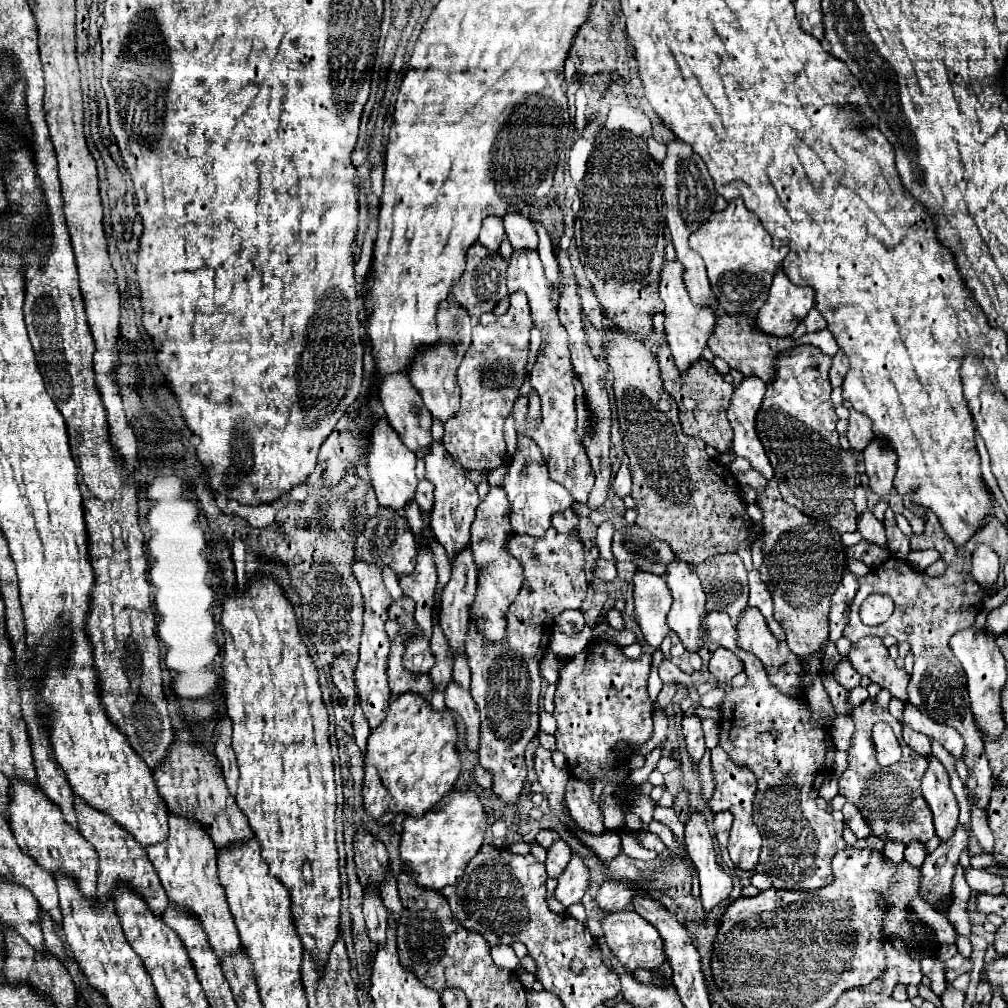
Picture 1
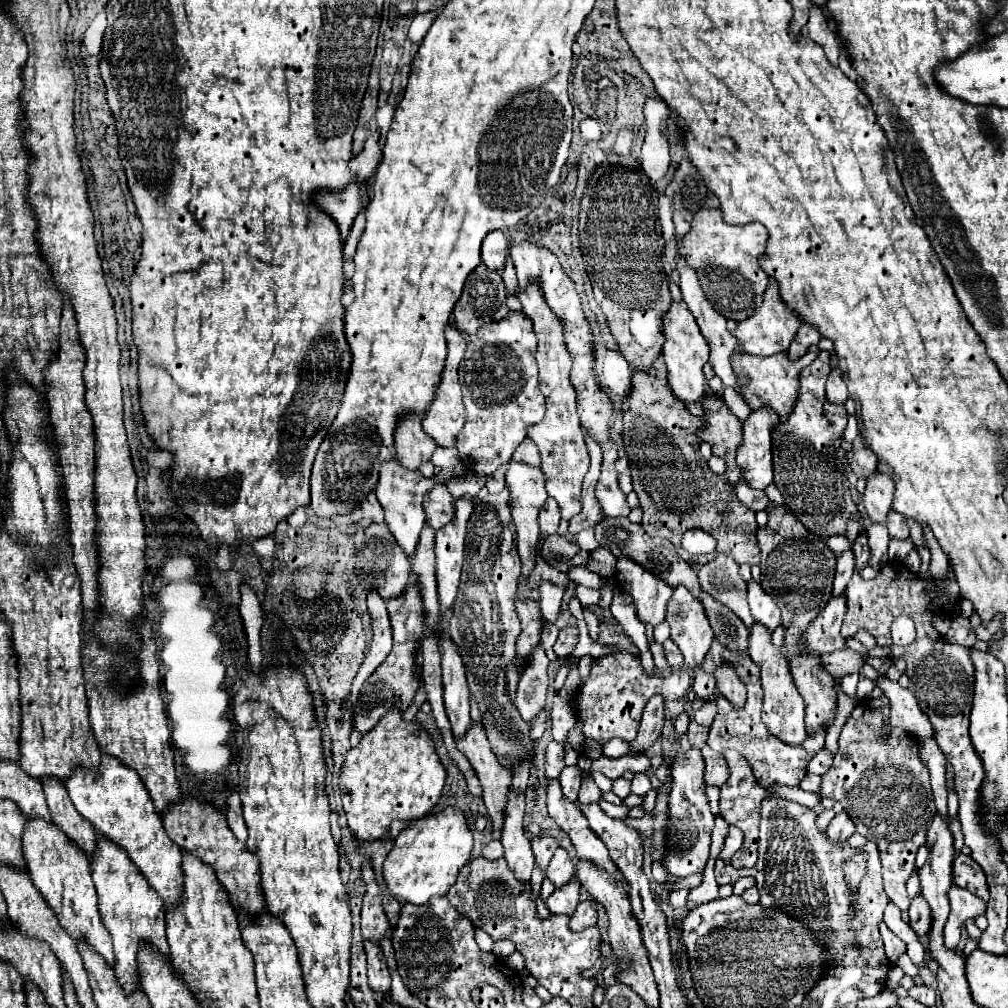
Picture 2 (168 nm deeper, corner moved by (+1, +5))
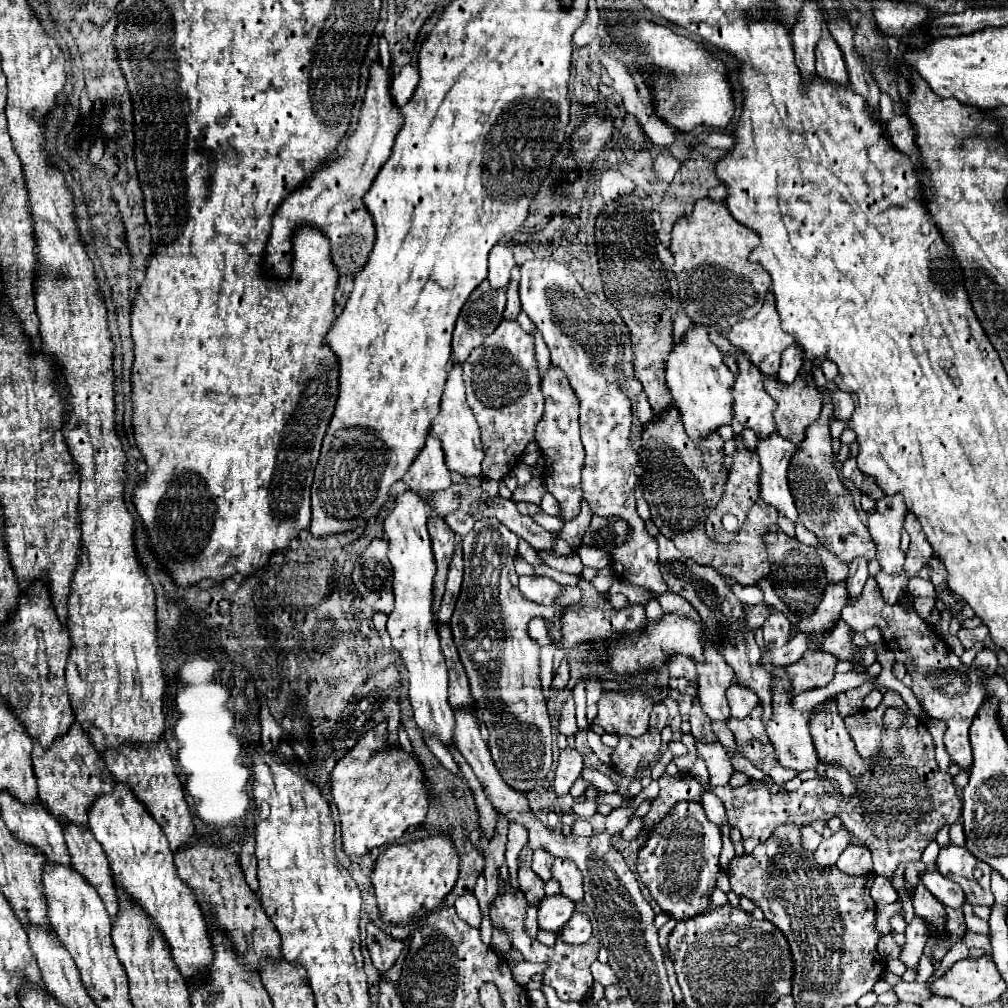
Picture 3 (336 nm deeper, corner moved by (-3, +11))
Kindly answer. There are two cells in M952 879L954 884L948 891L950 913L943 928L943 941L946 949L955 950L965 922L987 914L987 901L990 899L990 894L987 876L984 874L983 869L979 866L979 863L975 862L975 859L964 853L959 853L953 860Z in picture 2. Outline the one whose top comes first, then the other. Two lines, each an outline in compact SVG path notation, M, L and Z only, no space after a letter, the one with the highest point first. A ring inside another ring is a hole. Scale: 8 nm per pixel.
M959 853L955 856L952 867L952 879L955 886L975 892L975 894L986 901L990 899L987 876L981 866L979 866L979 863L975 862L975 859L971 856L964 853Z
M952 885L948 891L950 913L943 928L943 941L946 949L955 950L965 922L986 915L988 902L975 892Z

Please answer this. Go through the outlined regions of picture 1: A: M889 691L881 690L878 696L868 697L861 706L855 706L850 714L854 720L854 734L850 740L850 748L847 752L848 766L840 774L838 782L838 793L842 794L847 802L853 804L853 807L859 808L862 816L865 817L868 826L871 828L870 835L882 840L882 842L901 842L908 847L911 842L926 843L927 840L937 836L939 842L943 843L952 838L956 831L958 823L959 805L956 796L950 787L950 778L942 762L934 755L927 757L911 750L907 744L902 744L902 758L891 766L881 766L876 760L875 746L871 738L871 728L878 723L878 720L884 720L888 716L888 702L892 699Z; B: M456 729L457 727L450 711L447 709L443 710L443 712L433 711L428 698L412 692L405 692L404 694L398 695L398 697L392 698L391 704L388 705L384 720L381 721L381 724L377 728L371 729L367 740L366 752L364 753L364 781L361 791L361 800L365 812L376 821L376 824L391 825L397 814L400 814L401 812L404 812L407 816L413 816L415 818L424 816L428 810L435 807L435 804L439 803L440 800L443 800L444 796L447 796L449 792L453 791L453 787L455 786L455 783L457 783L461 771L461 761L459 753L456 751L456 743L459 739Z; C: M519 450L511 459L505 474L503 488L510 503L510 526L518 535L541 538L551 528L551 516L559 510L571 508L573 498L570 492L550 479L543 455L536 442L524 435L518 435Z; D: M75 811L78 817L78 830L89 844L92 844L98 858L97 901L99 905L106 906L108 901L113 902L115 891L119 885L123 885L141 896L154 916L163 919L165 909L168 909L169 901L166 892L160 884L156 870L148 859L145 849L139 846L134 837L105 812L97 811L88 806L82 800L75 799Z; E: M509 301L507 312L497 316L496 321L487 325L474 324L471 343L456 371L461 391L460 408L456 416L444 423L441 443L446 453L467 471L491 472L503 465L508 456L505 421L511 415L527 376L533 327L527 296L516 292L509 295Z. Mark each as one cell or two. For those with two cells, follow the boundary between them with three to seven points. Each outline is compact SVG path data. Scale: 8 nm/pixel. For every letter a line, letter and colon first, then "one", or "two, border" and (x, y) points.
A: two, border (928, 758), (927, 767), (920, 782), (920, 790), (928, 808), (932, 812), (935, 834)
B: one
C: one
D: one
E: one

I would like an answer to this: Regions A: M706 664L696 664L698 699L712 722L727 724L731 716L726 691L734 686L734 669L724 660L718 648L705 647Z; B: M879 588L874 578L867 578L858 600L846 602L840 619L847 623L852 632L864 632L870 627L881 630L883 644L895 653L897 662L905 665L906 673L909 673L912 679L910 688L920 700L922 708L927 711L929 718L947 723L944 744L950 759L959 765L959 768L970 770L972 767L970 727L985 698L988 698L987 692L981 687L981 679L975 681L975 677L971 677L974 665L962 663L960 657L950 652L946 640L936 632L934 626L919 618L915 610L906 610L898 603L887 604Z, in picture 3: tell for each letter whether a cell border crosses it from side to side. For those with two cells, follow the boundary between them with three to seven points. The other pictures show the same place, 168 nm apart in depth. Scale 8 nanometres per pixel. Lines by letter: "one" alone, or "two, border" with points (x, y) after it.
A: one
B: one

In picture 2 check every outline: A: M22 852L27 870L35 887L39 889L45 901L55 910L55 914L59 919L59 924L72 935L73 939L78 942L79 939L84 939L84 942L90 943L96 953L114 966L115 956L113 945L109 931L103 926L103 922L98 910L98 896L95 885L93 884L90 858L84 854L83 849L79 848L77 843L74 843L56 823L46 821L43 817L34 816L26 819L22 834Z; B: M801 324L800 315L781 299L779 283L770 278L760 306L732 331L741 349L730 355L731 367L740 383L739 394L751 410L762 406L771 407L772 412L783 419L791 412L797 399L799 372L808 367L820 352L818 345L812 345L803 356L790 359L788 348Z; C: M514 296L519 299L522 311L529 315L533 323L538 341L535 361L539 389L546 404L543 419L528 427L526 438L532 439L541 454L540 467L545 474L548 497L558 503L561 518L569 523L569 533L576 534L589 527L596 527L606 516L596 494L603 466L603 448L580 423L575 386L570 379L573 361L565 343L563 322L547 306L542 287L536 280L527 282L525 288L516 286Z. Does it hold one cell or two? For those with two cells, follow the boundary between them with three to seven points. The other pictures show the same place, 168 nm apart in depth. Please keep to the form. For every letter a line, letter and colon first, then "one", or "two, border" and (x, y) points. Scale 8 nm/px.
A: one
B: two, border (741, 349), (755, 355), (775, 354), (781, 350), (787, 350)
C: two, border (582, 428), (589, 466), (581, 485), (581, 509), (567, 521)

